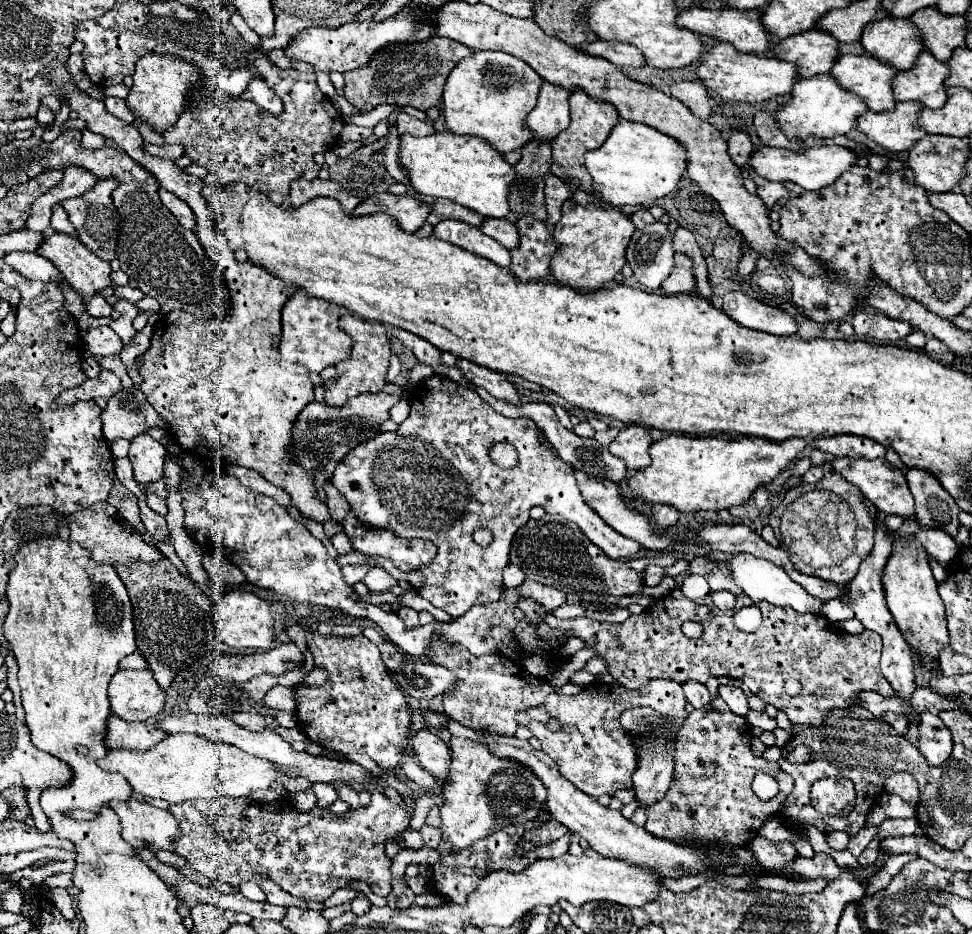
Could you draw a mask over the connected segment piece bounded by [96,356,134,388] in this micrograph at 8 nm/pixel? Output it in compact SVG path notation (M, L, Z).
M102 356L102 358L96 358L96 360L98 360L100 368L104 368L104 370L112 370L112 372L122 380L124 388L130 388L130 386L134 384L132 378L126 374L126 368L124 368L120 356Z

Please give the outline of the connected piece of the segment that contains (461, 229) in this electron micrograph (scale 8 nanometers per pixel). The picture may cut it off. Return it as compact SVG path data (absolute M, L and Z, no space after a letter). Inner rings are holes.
M442 220L440 224L434 226L432 236L438 240L444 240L444 242L450 242L454 246L460 246L460 248L464 248L476 256L482 256L486 260L492 260L494 264L498 264L502 268L510 266L508 250L502 244L498 244L494 238L482 234L480 228L470 226L466 222Z

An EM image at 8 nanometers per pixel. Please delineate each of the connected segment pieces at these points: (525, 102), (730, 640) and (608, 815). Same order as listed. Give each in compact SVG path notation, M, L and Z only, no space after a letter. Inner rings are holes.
M474 52L470 58L464 58L448 76L446 86L444 86L444 120L450 132L454 134L470 134L470 136L482 136L500 154L520 150L524 144L528 144L534 138L534 132L526 128L526 116L532 112L538 100L538 92L542 88L542 78L520 58L506 54L506 52Z
M676 576L674 580L676 588L672 594L660 598L654 606L638 616L630 616L622 624L600 624L590 618L558 620L556 616L546 616L546 622L564 632L572 630L574 636L586 642L586 646L598 648L598 654L608 662L610 674L630 690L638 690L654 678L672 678L678 684L698 680L704 684L710 676L728 676L746 684L754 694L762 694L764 702L784 710L792 724L820 726L830 710L852 706L854 696L864 690L882 696L894 694L878 666L882 650L880 634L872 630L848 634L830 626L826 616L798 614L790 608L766 602L758 603L762 610L760 628L746 634L732 624L732 614L736 610L714 610L716 616L699 620L694 612L696 604L712 604L712 596L708 594L702 600L690 600L680 590L682 576ZM686 620L699 620L704 626L704 634L700 638L686 638L680 630ZM788 678L796 678L802 684L800 696L788 696L784 692L784 682Z
M480 730L486 734L484 744L490 748L492 754L500 756L500 758L510 758L510 760L518 760L524 766L528 766L548 788L548 798L546 798L546 810L560 822L564 824L570 832L580 834L592 850L596 850L602 856L610 856L610 858L620 858L626 860L630 864L636 866L648 866L654 868L658 874L662 874L664 878L680 878L682 874L678 872L678 868L684 868L690 874L698 874L704 872L708 868L708 860L706 856L702 856L700 850L688 848L688 846L678 846L670 840L662 840L658 836L652 836L650 832L646 832L642 826L636 826L634 822L626 820L618 810L610 810L602 804L598 804L596 798L582 794L570 780L566 780L560 772L558 766L554 764L554 760L550 756L546 756L542 750L534 750L528 740L520 740L516 736L498 736L496 732L488 732L488 730Z

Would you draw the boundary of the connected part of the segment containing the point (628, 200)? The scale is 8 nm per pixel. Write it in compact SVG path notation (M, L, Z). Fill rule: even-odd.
M620 120L608 140L586 154L586 168L594 180L598 198L612 206L652 206L658 198L674 192L686 172L686 148L672 136L658 132L646 124Z

